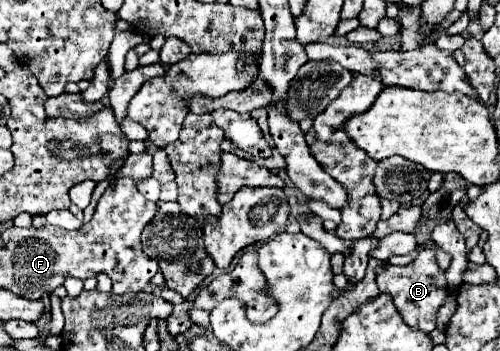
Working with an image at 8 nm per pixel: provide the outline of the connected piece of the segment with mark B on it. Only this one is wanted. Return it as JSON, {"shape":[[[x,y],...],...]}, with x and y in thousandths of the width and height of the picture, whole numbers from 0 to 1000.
{"shape":[[[842,709],[834,738],[810,761],[790,761],[782,749],[766,749],[754,766],[754,812],[758,812],[758,829],[782,835],[786,863],[798,880],[798,892],[814,926],[834,932],[854,949],[862,949],[870,937],[874,886],[894,846],[894,806],[890,806],[890,772],[874,755],[866,709]]]}

